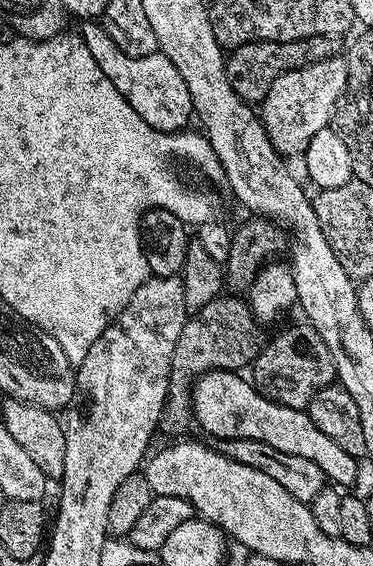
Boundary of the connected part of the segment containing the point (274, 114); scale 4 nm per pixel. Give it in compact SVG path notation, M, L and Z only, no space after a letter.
M342 57L327 58L324 62L311 62L309 66L299 66L296 70L288 70L285 74L280 74L278 80L270 88L270 92L264 97L262 103L262 121L264 131L268 133L268 139L272 142L272 147L277 154L287 156L287 154L303 155L304 149L318 136L318 132L329 129L331 114L336 112L336 94L339 94L340 87L344 83L345 68L341 66Z

